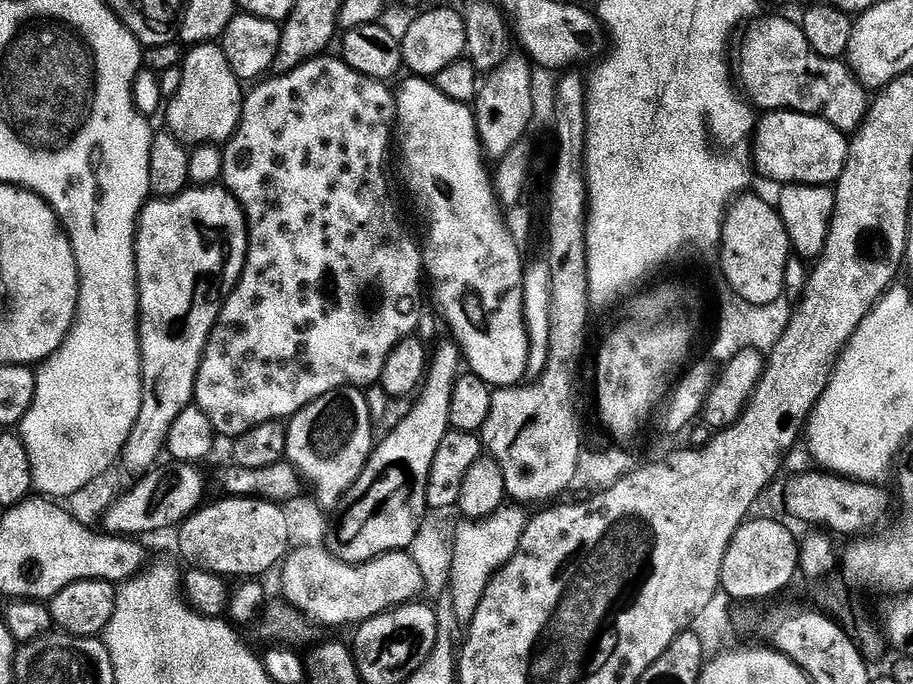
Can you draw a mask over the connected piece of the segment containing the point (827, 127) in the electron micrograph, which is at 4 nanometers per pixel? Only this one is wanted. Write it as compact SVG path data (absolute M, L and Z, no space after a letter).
M772 110L755 121L754 131L750 136L752 144L752 160L756 168L768 180L777 180L777 185L786 184L823 184L835 185L840 179L842 170L848 161L849 137L840 132L830 122L820 116L807 116L801 112L785 112Z

